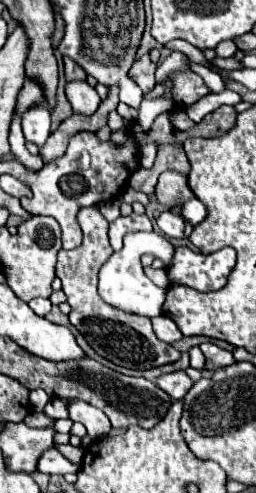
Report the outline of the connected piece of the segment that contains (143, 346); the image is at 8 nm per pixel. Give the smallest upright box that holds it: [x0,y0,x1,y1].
[56,206,180,370]

